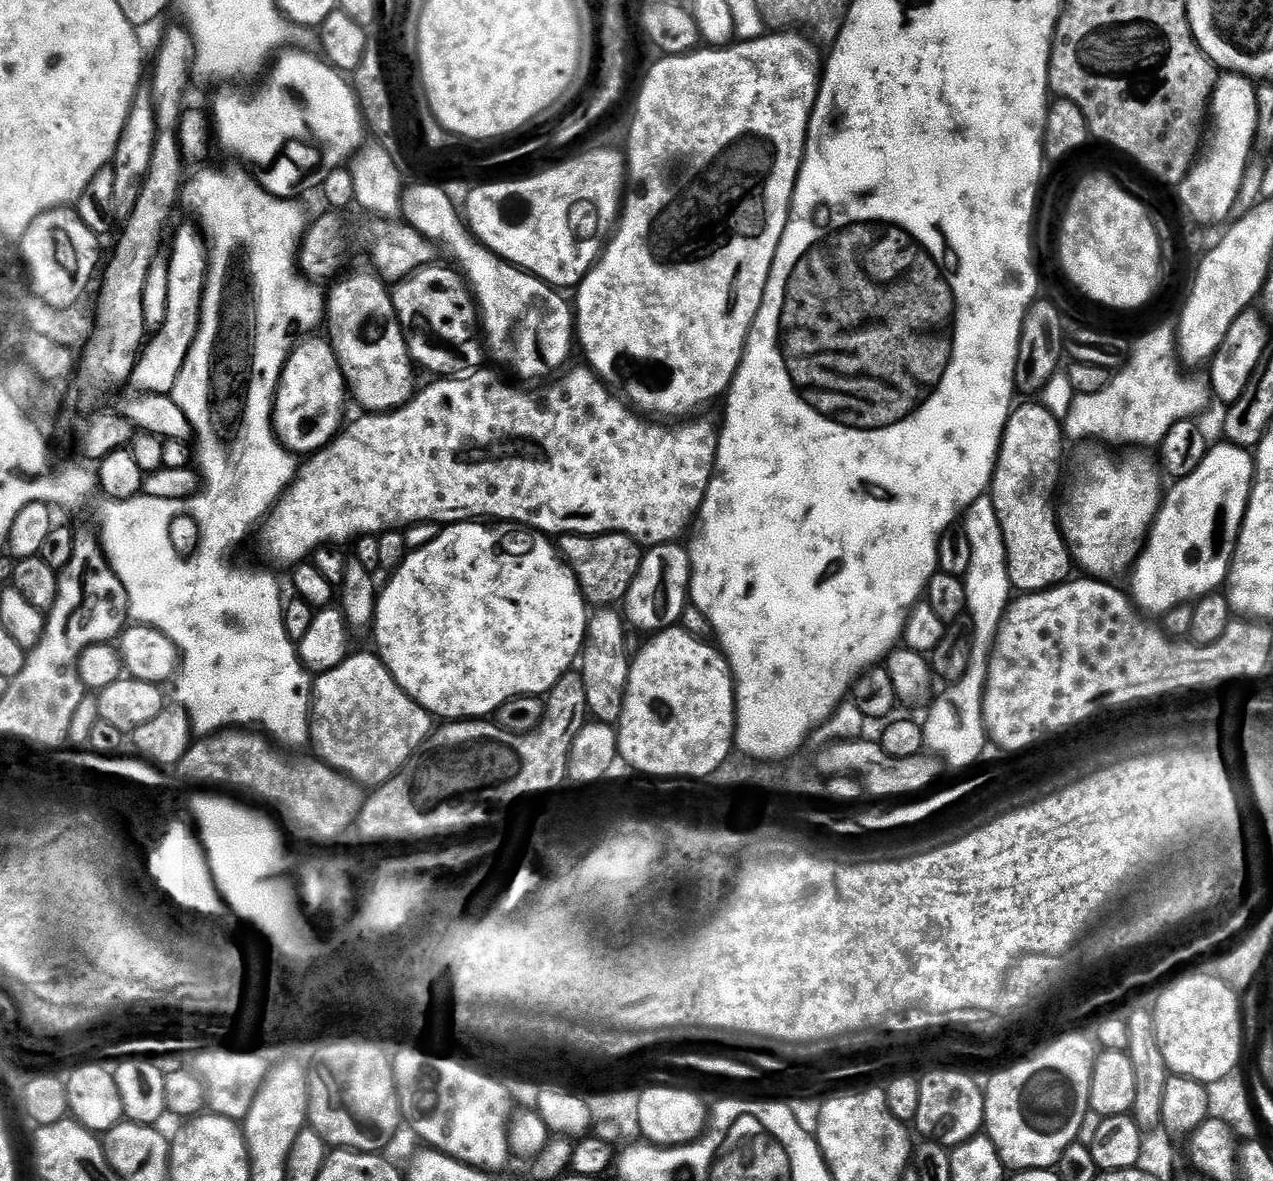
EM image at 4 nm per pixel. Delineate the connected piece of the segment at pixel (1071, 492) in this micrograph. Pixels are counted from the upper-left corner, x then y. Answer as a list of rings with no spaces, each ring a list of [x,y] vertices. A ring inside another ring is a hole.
[[[1126,450],[1121,456],[1112,452],[1088,452],[1080,460],[1076,468],[1076,477],[1063,496],[1058,508],[1058,523],[1068,551],[1077,565],[1085,568],[1089,577],[1105,582],[1115,581],[1115,576],[1127,577],[1131,573],[1136,559],[1148,543],[1148,533],[1152,531],[1152,523],[1160,513],[1166,495],[1166,484],[1160,481],[1162,468],[1155,459],[1152,460],[1140,450]]]

